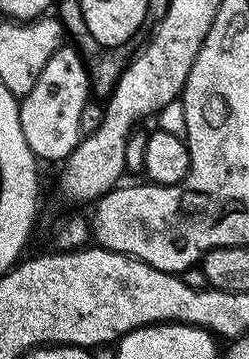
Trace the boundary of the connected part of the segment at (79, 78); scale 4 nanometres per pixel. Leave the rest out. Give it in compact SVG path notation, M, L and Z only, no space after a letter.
M64 44L45 63L33 91L19 102L21 131L25 131L25 143L40 162L62 163L78 147L81 140L79 128L83 125L83 112L87 109L87 97L92 96L91 84L87 78L87 62L74 44Z

